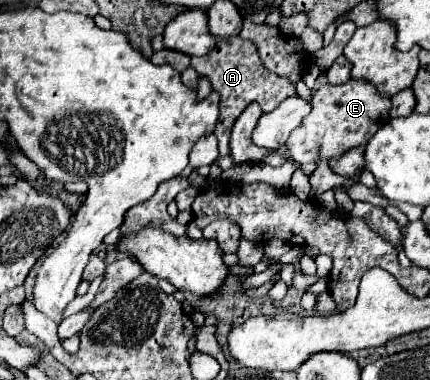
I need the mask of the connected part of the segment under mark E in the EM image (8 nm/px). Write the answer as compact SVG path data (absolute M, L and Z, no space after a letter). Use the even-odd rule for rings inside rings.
M350 79L342 85L322 85L312 97L312 111L286 139L288 155L298 165L316 163L318 157L330 161L332 157L338 157L352 147L364 145L372 133L388 123L390 107L390 99L380 97L374 85L368 85L368 81ZM312 147L320 147L322 155L312 155Z

